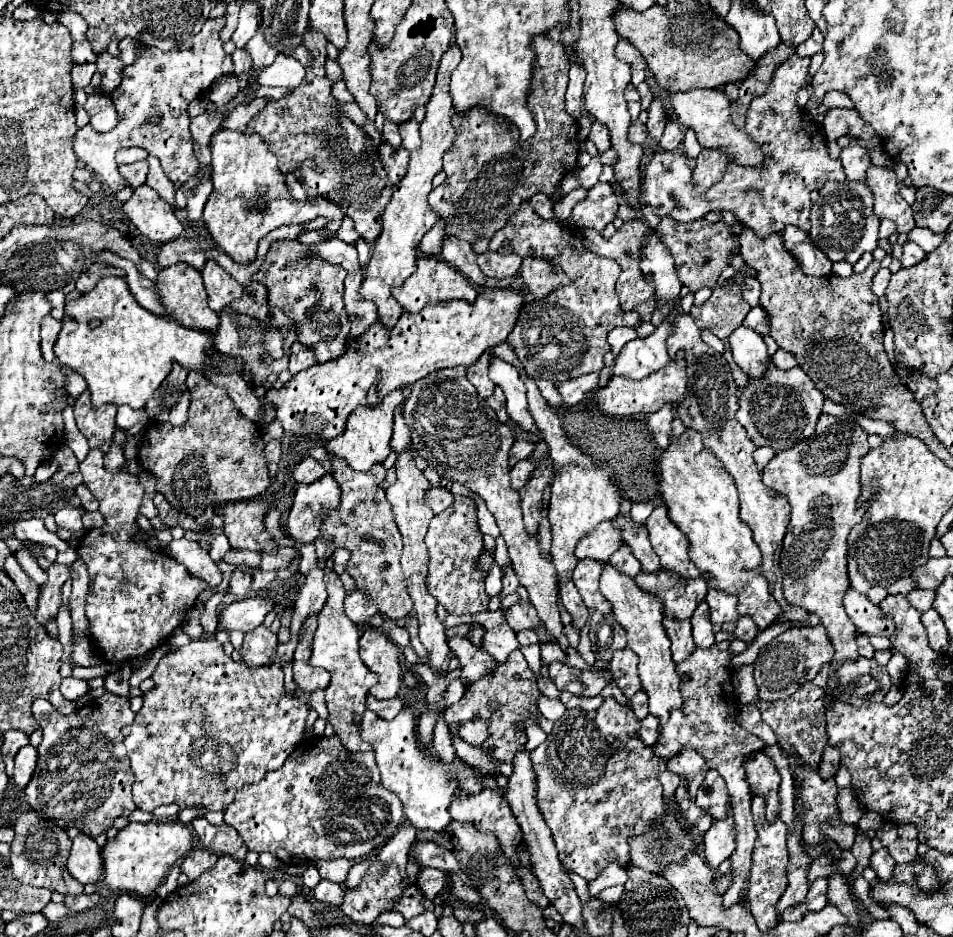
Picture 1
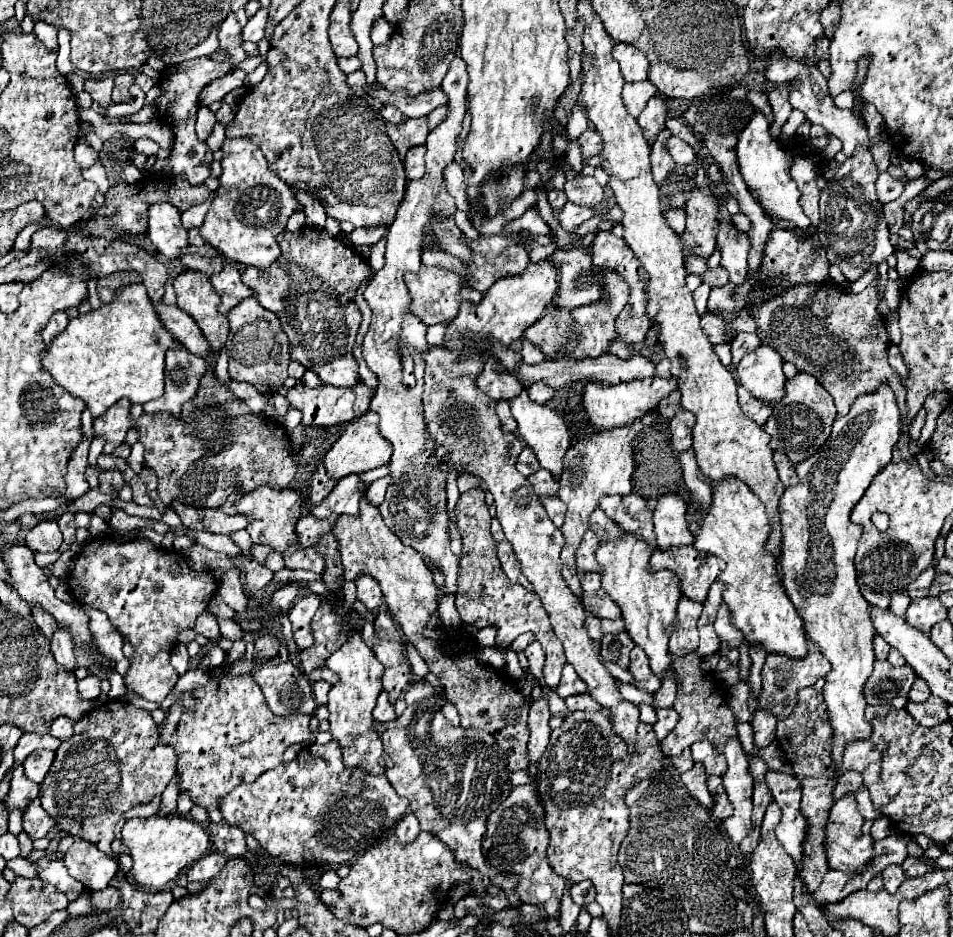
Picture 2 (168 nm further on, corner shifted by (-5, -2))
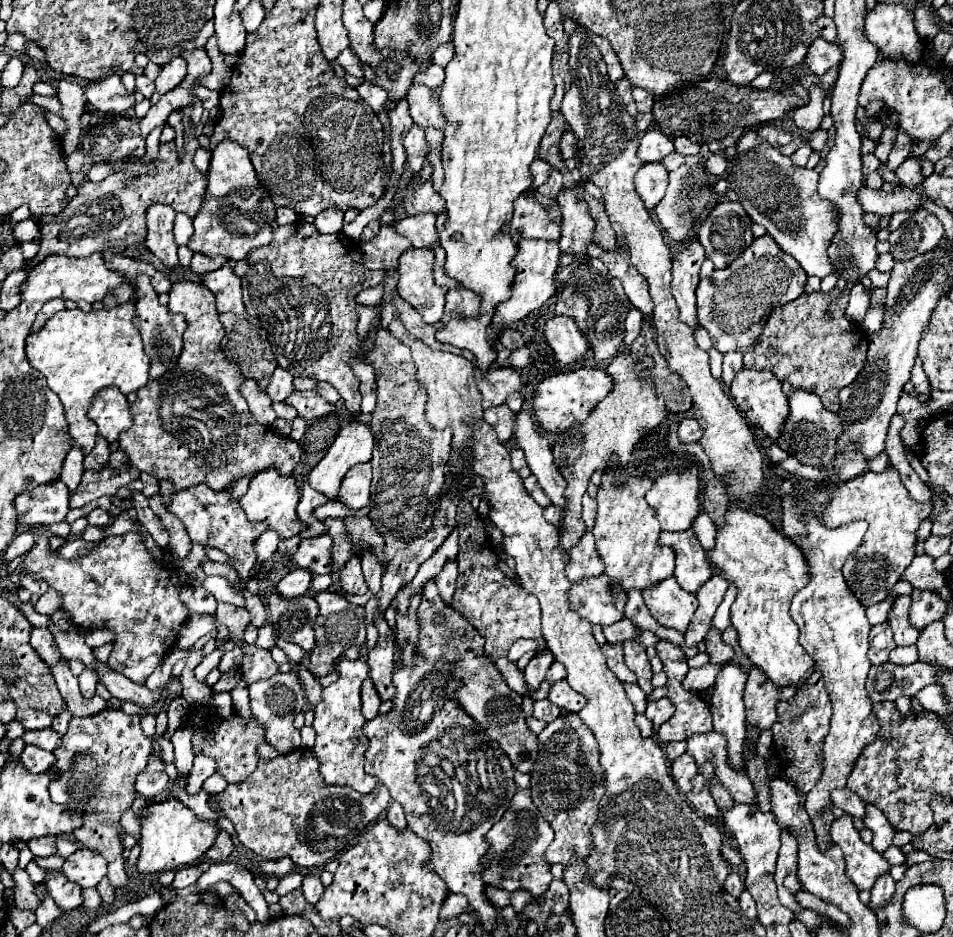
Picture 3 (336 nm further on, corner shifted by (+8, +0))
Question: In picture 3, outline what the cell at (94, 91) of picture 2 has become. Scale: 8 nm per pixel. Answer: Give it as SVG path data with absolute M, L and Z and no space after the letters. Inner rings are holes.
M110 75L102 81L92 83L84 95L88 103L102 113L124 113L134 105L134 93L126 91L120 75Z

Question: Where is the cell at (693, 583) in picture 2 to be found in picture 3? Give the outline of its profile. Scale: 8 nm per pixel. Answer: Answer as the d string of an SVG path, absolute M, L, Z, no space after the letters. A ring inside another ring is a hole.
M694 529L686 531L664 531L660 535L662 545L670 545L676 551L676 571L674 577L678 579L680 587L688 593L696 593L704 581L708 581L714 575L714 569L708 561L708 555L704 553Z

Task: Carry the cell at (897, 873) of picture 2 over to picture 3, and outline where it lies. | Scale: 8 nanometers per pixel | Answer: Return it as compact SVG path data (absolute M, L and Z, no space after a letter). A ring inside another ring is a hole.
M890 875L878 877L874 889L872 889L872 899L870 899L870 909L880 909L882 905L886 905L894 895L894 879Z

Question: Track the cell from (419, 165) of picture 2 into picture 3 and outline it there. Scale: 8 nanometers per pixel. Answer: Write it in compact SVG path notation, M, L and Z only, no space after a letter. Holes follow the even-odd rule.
M412 125L412 129L408 131L408 135L404 139L404 147L406 147L406 155L408 155L408 167L414 173L418 173L428 155L428 143L424 137L424 129L418 125Z

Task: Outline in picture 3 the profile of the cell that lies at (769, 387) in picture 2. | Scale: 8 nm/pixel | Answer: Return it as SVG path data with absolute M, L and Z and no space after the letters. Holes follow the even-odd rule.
M742 369L732 385L730 385L730 391L734 395L734 401L736 405L740 407L740 411L744 413L744 417L754 423L756 427L760 427L772 441L776 441L780 435L782 435L782 429L784 429L784 423L788 419L788 397L784 395L782 391L782 383L774 377L774 373L768 373L768 371L750 371L750 369Z

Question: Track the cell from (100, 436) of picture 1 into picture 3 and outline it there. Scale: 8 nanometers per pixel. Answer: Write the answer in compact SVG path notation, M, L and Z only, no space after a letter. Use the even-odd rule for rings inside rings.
M104 387L96 393L88 417L98 425L98 433L110 443L114 443L122 431L134 425L128 399L116 387Z

